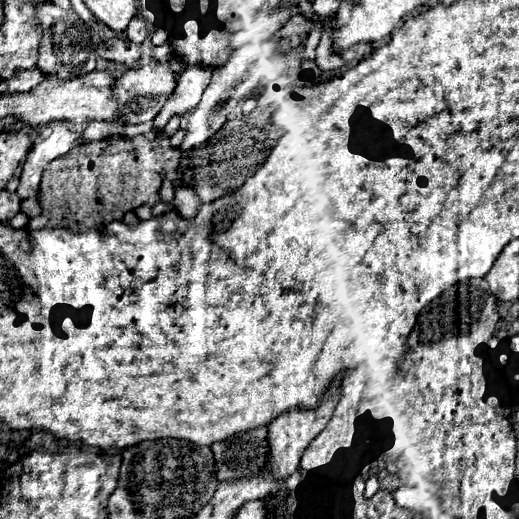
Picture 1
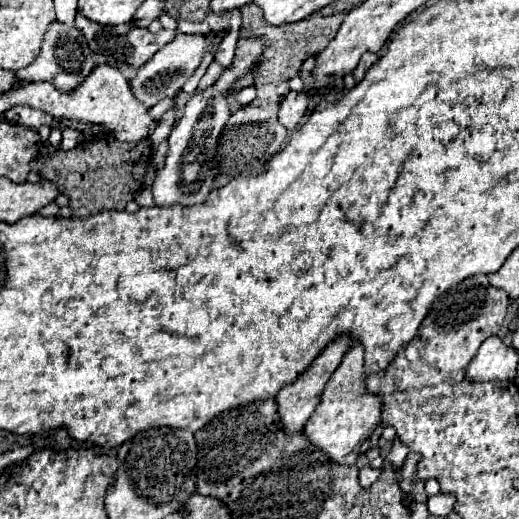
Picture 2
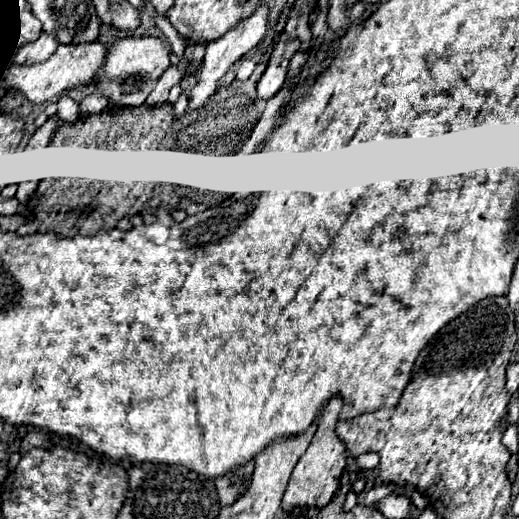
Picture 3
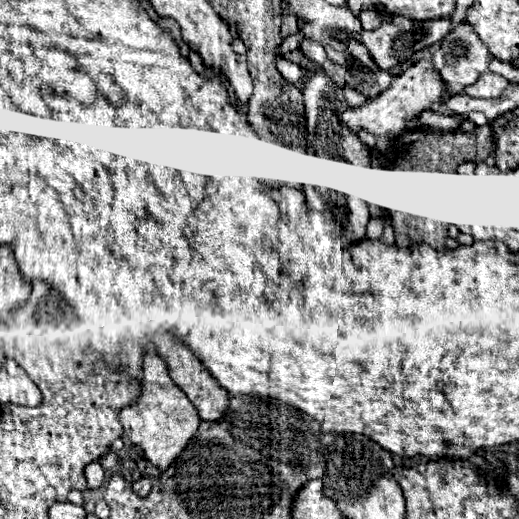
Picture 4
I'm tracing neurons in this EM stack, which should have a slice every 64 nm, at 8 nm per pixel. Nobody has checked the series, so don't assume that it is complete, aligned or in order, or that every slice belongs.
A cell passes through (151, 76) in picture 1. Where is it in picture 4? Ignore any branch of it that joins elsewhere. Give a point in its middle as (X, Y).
(324, 23)

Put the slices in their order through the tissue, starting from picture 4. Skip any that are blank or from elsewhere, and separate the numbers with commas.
4, 2, 1, 3

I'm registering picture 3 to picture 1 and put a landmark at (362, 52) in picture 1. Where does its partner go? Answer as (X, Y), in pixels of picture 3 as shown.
(354, 23)

